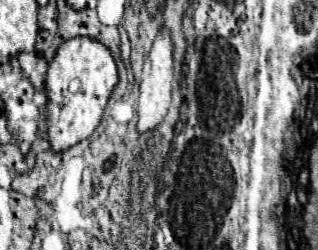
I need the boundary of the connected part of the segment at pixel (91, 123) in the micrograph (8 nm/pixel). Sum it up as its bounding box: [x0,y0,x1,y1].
[45,36,119,152]

